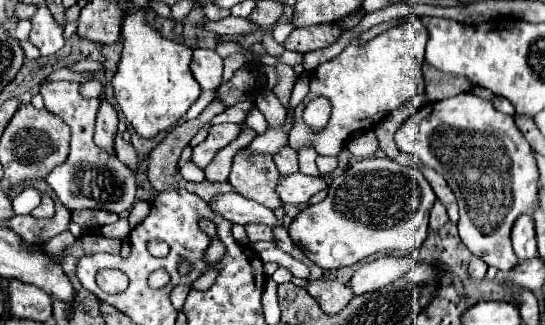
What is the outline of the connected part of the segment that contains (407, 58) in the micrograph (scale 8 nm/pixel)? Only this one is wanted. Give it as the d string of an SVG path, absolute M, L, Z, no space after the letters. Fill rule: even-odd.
M410 19L404 25L396 25L376 35L364 47L360 47L358 39L354 39L338 57L322 63L310 79L310 93L294 109L294 125L288 133L290 147L297 151L310 145L318 155L338 155L354 131L374 129L390 111L410 101L418 91L424 93L424 77L420 67L428 37L430 33L424 23L420 19ZM318 95L328 97L332 103L332 115L324 131L312 131L302 117L304 105Z

